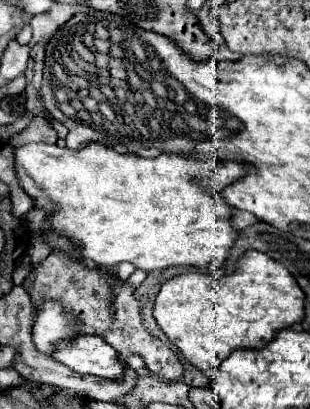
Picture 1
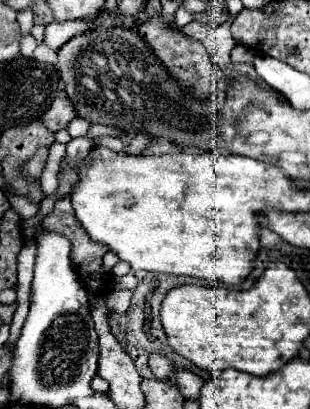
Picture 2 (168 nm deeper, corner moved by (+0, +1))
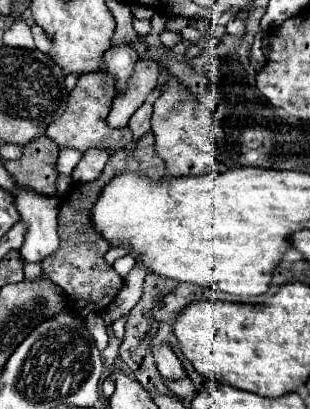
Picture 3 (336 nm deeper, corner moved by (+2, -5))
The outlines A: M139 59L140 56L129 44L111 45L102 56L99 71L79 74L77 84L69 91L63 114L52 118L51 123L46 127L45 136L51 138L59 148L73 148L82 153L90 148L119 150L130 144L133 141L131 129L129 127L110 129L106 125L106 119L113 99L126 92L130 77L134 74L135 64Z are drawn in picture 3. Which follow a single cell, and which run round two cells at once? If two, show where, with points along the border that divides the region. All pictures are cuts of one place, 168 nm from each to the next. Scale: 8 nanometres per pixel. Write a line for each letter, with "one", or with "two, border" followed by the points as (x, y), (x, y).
A: two, border (98, 72), (107, 73), (113, 78), (115, 97)

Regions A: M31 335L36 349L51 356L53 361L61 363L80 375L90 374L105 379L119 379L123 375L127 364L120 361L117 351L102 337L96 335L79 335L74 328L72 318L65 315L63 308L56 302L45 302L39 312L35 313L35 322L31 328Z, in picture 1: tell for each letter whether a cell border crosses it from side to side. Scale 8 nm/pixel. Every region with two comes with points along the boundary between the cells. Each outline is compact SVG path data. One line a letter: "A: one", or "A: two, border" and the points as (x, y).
A: two, border (77, 336), (61, 338), (52, 346), (51, 355)

